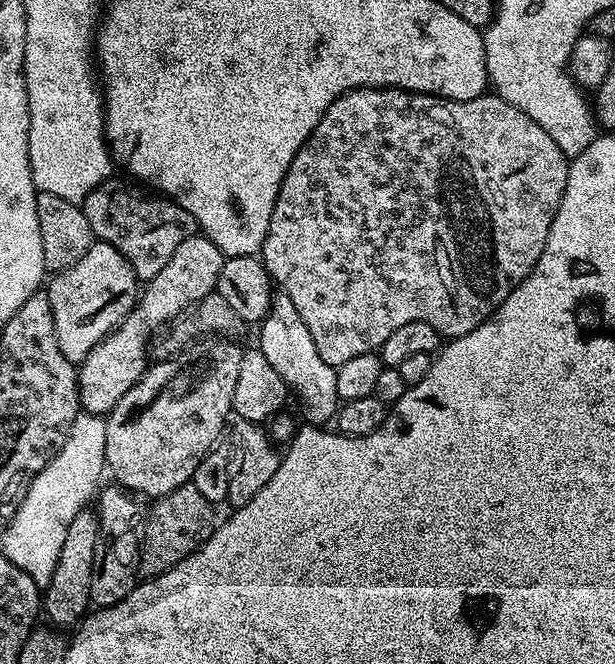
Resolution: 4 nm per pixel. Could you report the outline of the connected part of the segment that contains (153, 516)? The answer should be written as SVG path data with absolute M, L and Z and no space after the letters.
M190 482L151 501L144 517L144 539L140 542L140 571L144 578L160 576L198 550L216 529L217 509Z

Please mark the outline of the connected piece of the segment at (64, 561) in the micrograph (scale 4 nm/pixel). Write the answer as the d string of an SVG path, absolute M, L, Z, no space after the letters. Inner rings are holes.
M95 511L79 512L66 529L66 539L62 543L62 554L58 554L58 566L54 578L50 578L42 592L42 612L53 620L51 623L79 625L90 608L90 578L94 570L94 550L98 546L100 520Z

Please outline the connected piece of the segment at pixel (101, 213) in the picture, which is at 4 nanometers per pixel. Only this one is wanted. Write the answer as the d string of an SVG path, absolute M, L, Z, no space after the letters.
M116 179L103 180L98 187L90 190L90 194L82 202L86 222L90 222L92 235L99 243L114 246L114 250L118 250L118 254L122 254L122 258L130 262L137 281L147 282L154 278L154 274L159 274L165 268L170 258L174 258L174 250L178 250L178 246L182 246L186 238L197 235L198 225L193 216L182 210L182 206L178 206L167 196L157 194L136 182Z

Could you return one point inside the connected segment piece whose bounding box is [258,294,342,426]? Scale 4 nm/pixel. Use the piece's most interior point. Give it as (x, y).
(284, 341)

